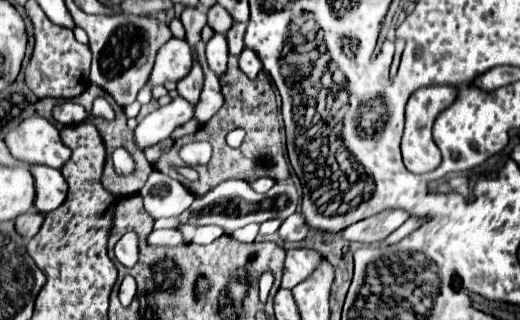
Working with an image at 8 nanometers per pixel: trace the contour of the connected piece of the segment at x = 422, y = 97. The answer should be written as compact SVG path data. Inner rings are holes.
M428 86L428 88L420 88L416 90L406 106L406 128L404 128L404 136L402 136L402 160L404 166L414 172L414 174L426 174L432 172L440 166L440 150L434 146L434 140L430 136L432 132L432 122L436 120L436 116L446 110L454 100L456 100L458 92L454 86Z

